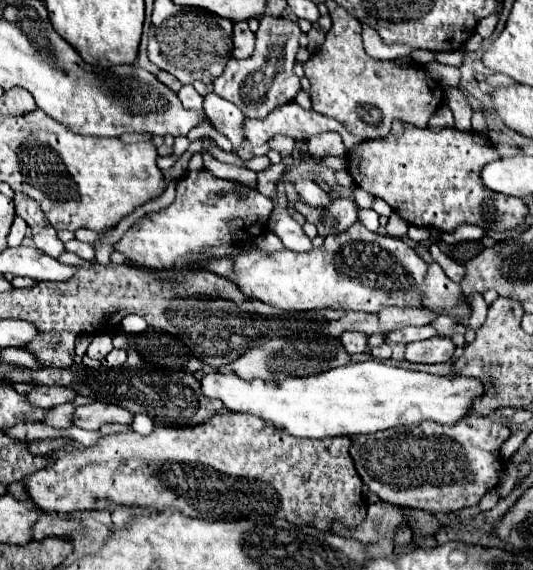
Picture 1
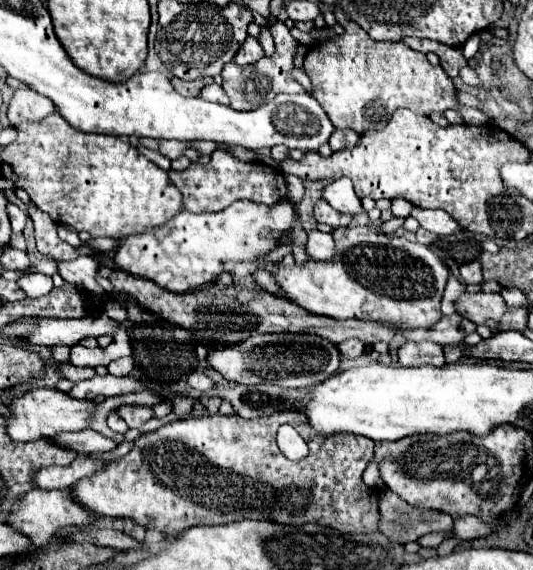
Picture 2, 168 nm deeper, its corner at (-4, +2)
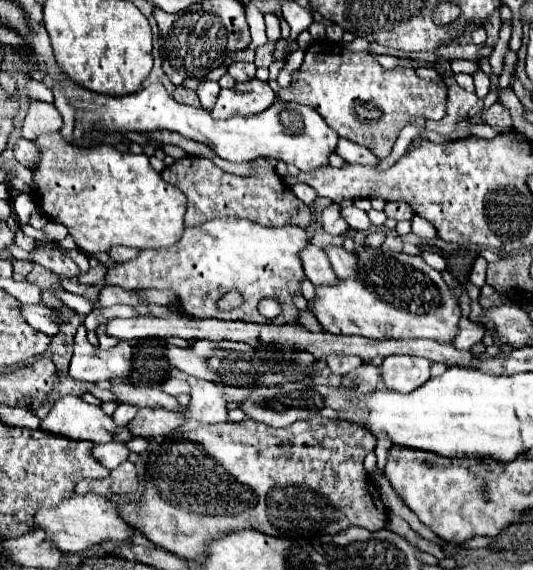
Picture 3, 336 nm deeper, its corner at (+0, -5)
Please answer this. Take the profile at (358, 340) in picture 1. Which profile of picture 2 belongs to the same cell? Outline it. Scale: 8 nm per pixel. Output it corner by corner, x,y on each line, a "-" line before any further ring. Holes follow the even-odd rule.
347,339
347,341
339,343
337,349
347,359
355,359
355,357
359,357
359,355
365,353
365,345
361,341
357,341
357,339

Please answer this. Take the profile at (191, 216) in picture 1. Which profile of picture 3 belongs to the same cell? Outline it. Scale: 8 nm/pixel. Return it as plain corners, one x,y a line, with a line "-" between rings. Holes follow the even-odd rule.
217,218
209,220
207,224
185,228
179,242
171,248
163,250
141,250
137,258
129,262
115,264
107,270
107,284
121,286
125,290
149,290
149,288
169,288
173,290
193,318
221,318
221,320
241,320
241,322
255,322
255,324
293,324
297,322
297,310
293,306
291,296
299,292
299,284
305,278
299,250
307,244
305,230
299,226
281,226
281,228
265,228
257,222
245,218
-
227,292
239,292
243,296
243,304
231,312
223,312
217,306
217,300
-
263,298
275,298
281,304
281,314
273,320
259,314
257,306

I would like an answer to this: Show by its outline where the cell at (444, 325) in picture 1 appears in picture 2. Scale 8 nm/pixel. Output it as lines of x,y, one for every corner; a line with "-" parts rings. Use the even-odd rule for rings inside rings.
451,273
447,287
445,287
445,295
443,295
443,305
441,311
443,315
453,315
455,313
455,301
461,297
461,293
465,291
465,285

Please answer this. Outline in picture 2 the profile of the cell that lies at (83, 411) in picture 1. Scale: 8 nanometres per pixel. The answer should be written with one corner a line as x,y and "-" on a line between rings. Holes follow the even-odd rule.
123,405
117,409
117,413
127,421
129,427
141,427
145,421
153,419
153,409
143,405

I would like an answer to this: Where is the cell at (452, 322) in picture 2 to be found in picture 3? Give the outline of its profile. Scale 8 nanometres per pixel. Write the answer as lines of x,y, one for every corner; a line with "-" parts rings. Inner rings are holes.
461,318
457,336
453,338
453,346
457,350
469,350
473,344
483,340
483,334
485,334
485,328
481,324
471,322
469,318

